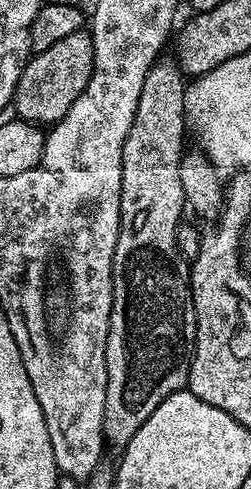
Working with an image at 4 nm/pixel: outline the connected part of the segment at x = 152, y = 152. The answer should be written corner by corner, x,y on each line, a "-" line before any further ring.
156,59
154,66
145,74
145,86
141,86
141,98
137,102
137,110
133,114
133,126
129,126
129,134
123,147
123,169
121,170
121,206
119,207
119,233
117,246
113,250
111,263
111,317
109,318
109,334
105,342
105,370
107,385
105,386
105,418
103,419
103,439
108,449
122,450
129,446
133,434
145,426
145,418
169,398
169,394
182,392
187,388
187,375
191,369
191,349
195,346
195,307
191,297
191,269
188,261
180,256
175,232
184,219
185,201
181,190
181,166
185,145
183,135
188,135
187,111
185,110
185,73
174,59

